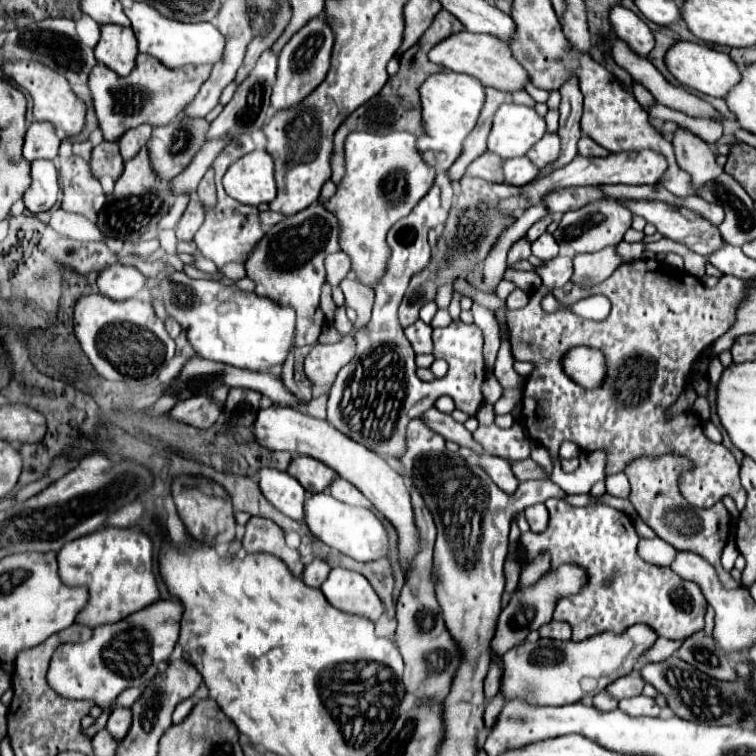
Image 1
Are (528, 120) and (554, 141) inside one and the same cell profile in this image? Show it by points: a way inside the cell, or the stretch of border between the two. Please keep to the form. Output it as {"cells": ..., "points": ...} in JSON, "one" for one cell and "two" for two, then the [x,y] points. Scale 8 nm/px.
{"cells":"two","points":[[526,156],[527,151],[531,149],[531,147],[534,147],[541,140],[541,137],[543,137],[543,135],[545,135],[546,132]]}

